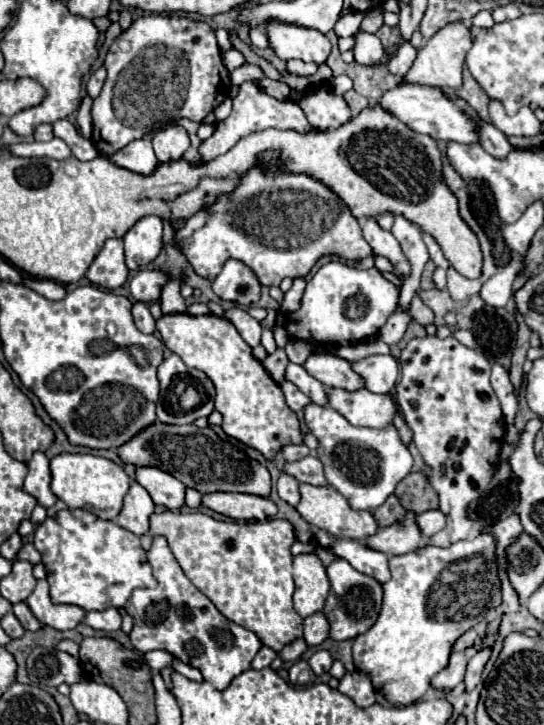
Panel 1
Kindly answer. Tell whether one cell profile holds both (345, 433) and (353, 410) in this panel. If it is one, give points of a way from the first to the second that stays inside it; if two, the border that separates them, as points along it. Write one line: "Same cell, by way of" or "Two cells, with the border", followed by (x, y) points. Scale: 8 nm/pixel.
Two cells, with the border (329, 406), (338, 411), (342, 417), (345, 417), (348, 423), (358, 427), (385, 429), (393, 425)

